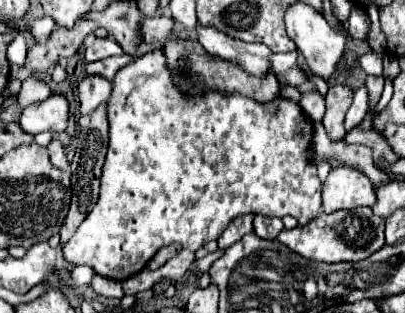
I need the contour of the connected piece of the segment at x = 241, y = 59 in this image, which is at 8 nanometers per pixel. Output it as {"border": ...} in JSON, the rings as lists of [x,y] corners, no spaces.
{"border":[[[197,25],[195,29],[197,29],[197,41],[211,55],[233,61],[257,77],[263,77],[267,73],[269,69],[267,57],[271,55],[271,51],[263,43],[245,43],[239,39],[231,39],[229,35],[215,31],[215,27]]]}

